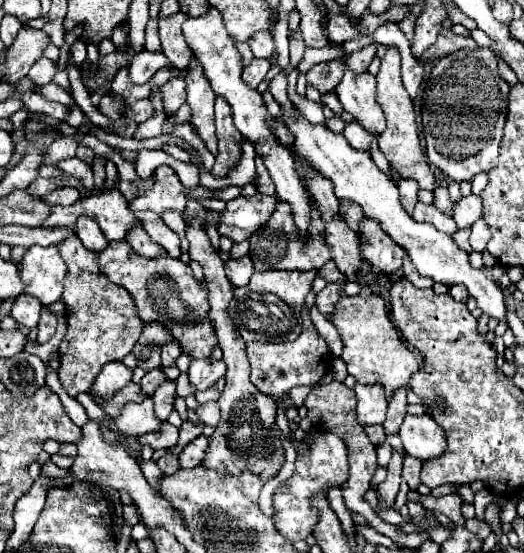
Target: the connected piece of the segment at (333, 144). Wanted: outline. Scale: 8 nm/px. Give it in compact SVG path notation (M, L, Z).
M284 113L278 115L278 119L282 119L290 133L294 135L294 151L306 159L314 169L318 169L324 177L332 179L334 183L334 193L340 201L348 199L354 201L362 207L364 215L368 219L374 219L380 223L380 227L396 241L400 243L400 247L408 253L412 265L416 267L416 271L424 277L432 277L436 283L444 283L444 285L456 285L462 283L468 287L468 293L478 301L478 307L488 315L494 317L498 321L506 319L506 303L504 303L504 295L500 285L490 279L482 269L474 269L468 263L468 253L464 253L450 235L440 233L438 229L434 229L428 223L420 223L414 221L404 207L400 205L398 199L398 189L396 183L386 177L372 161L372 157L364 151L356 151L348 145L348 141L344 139L344 135L340 133L332 133L330 129L322 127L322 125L312 125L308 123L302 115L298 117L288 117Z

